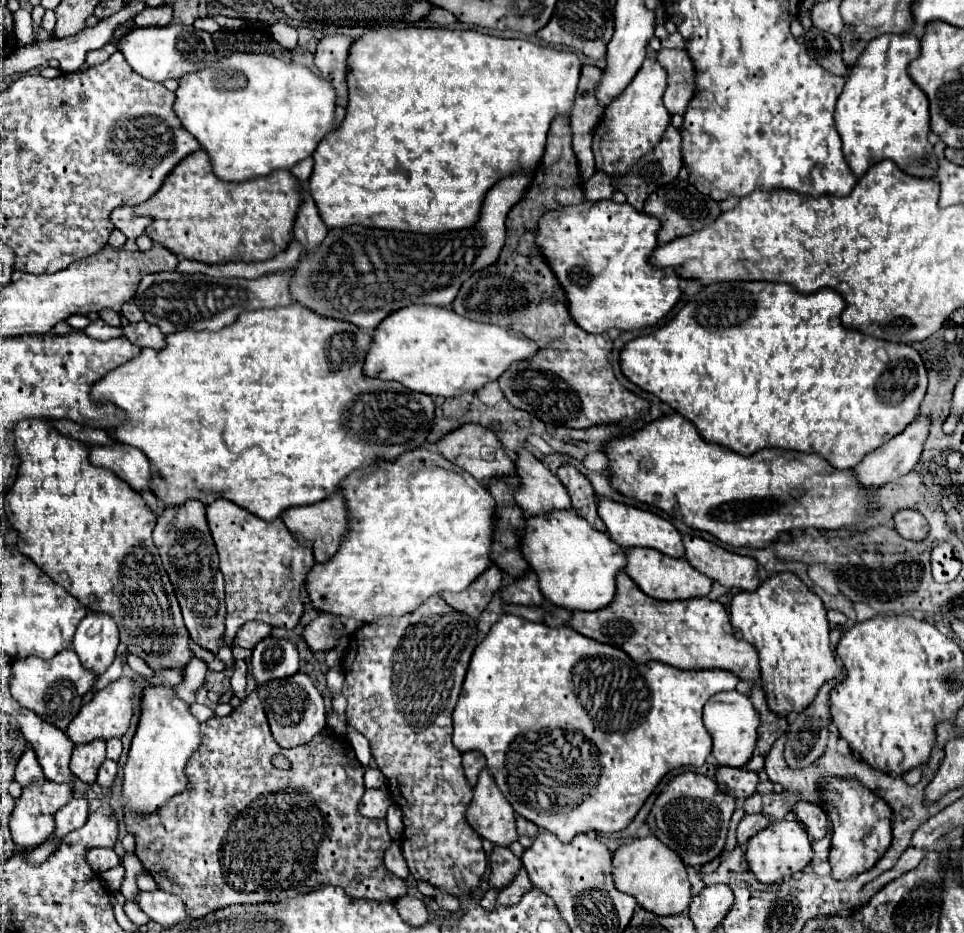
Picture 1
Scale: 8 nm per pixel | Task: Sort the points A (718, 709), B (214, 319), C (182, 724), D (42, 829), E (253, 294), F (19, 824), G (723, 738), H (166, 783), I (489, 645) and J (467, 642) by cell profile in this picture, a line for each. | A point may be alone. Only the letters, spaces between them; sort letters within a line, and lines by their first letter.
A G
B E
C H
D F
I
J

